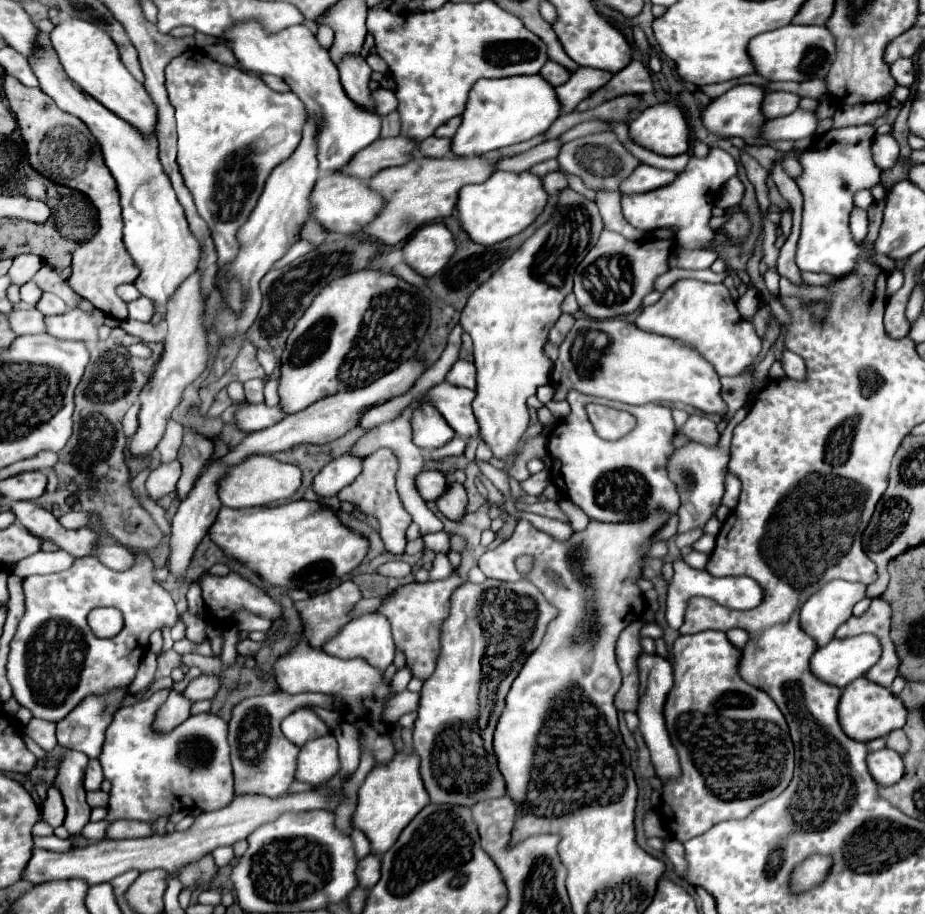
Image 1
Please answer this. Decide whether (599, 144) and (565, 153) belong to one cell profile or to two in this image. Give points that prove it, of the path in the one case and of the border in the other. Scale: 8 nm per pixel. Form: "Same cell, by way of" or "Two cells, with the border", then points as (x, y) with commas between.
Same cell, by way of (582, 141)

